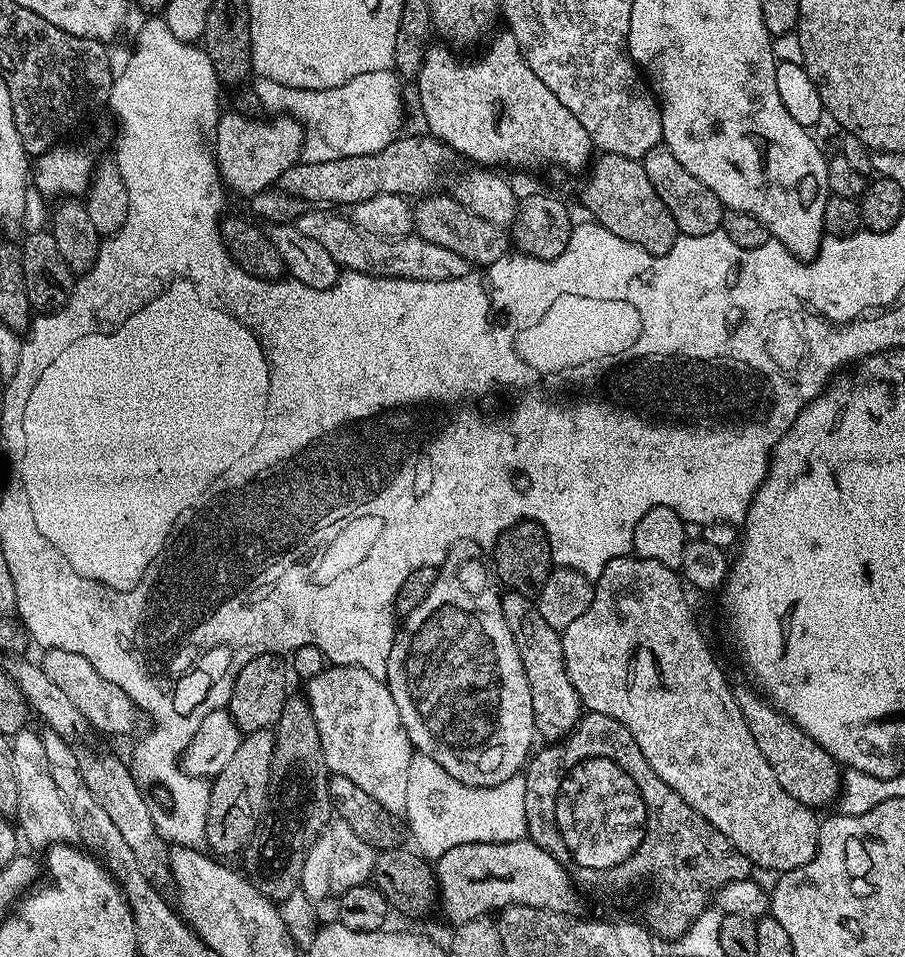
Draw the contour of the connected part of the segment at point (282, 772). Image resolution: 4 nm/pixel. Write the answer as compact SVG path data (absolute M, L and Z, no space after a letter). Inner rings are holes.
M289 695L274 731L276 745L268 800L256 825L256 832L243 849L242 872L266 899L283 902L297 895L300 864L306 862L310 846L329 827L334 813L328 789L330 773L322 754L318 726L314 722L312 707L303 695Z

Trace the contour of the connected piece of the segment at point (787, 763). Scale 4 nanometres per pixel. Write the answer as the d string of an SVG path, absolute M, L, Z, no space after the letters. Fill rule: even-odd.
M737 687L736 701L744 721L750 726L750 734L754 734L754 742L758 742L758 750L762 750L762 758L770 762L770 770L774 770L774 778L778 778L778 786L782 786L790 798L798 798L798 802L807 808L821 810L827 804L835 805L842 791L841 765L789 716L783 716L759 691L756 692Z

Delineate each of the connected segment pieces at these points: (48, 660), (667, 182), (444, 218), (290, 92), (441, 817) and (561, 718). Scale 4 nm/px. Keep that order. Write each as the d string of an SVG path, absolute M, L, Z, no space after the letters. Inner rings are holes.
M47 649L43 653L42 667L44 672L54 682L54 686L62 689L62 694L70 697L70 702L82 710L89 725L108 736L124 736L136 728L136 723L142 720L142 713L134 701L130 699L114 682L106 682L98 674L98 670L82 654L74 654L70 650Z
M663 142L655 144L645 154L642 163L646 178L650 178L650 186L654 186L654 190L658 190L658 198L666 202L666 210L670 210L679 235L701 236L721 231L726 209L718 194L714 194L710 186L698 182L698 178L694 178L694 174L690 174L690 170L686 170L686 166L678 162L678 158L674 158L672 151Z
M425 195L415 205L415 235L421 236L426 242L434 242L434 246L442 246L445 250L454 250L454 254L462 254L469 266L487 266L498 262L498 258L509 255L510 236L505 229L494 226L494 222L486 222L486 218L478 218L478 214L470 214L470 210L466 210L466 206L459 204L452 195L440 195Z
M374 70L370 74L358 74L358 78L350 78L342 86L317 92L282 86L282 82L270 82L270 78L261 76L251 81L250 87L258 94L265 113L283 114L304 126L305 161L334 162L334 158L374 154L397 139L401 131L400 111L404 108L399 82L395 71Z
M416 752L410 758L410 770L406 777L407 820L408 828L412 831L413 838L416 839L415 847L428 858L446 854L446 850L454 850L454 846L492 840L493 836L497 844L522 840L528 836L526 782L523 775L517 774L493 788L468 788L450 774L446 774L446 770L438 762L434 762L434 758Z
M505 591L500 601L502 614L510 626L510 634L514 634L514 642L522 658L522 670L526 670L526 682L530 682L530 702L534 706L536 731L543 739L545 736L545 741L559 741L576 727L582 715L578 690L574 690L566 674L561 633L556 632L554 626L549 626L546 618L542 618L533 597L523 596L521 592Z

